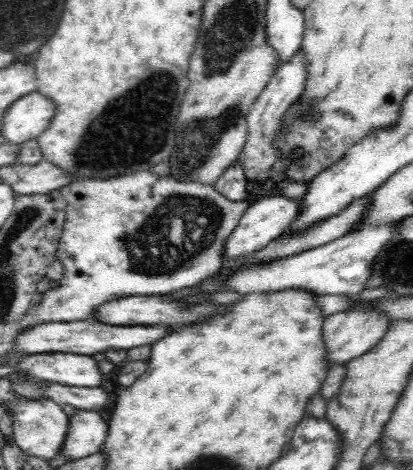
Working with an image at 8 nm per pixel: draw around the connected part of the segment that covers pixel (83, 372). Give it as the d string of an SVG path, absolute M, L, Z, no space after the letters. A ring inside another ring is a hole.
M35 353L32 355L25 354L23 360L18 365L18 369L26 371L32 377L46 382L54 382L72 387L98 387L101 384L103 375L98 372L97 363L93 356L88 355Z

